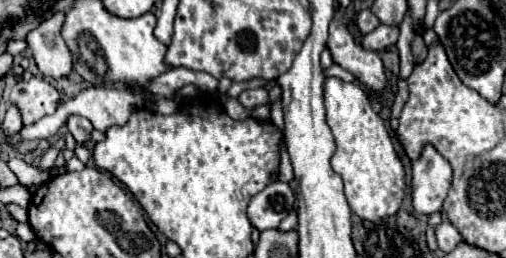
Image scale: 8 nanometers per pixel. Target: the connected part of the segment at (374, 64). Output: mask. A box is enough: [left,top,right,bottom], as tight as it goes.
[327,20,389,94]

